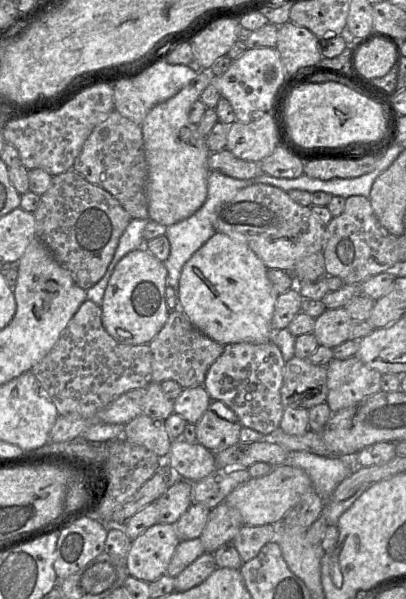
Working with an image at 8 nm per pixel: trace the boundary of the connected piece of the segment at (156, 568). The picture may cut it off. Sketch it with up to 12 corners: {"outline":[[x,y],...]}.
{"outline":[[156,523],[132,540],[129,575],[151,583],[166,574],[180,540]]}

